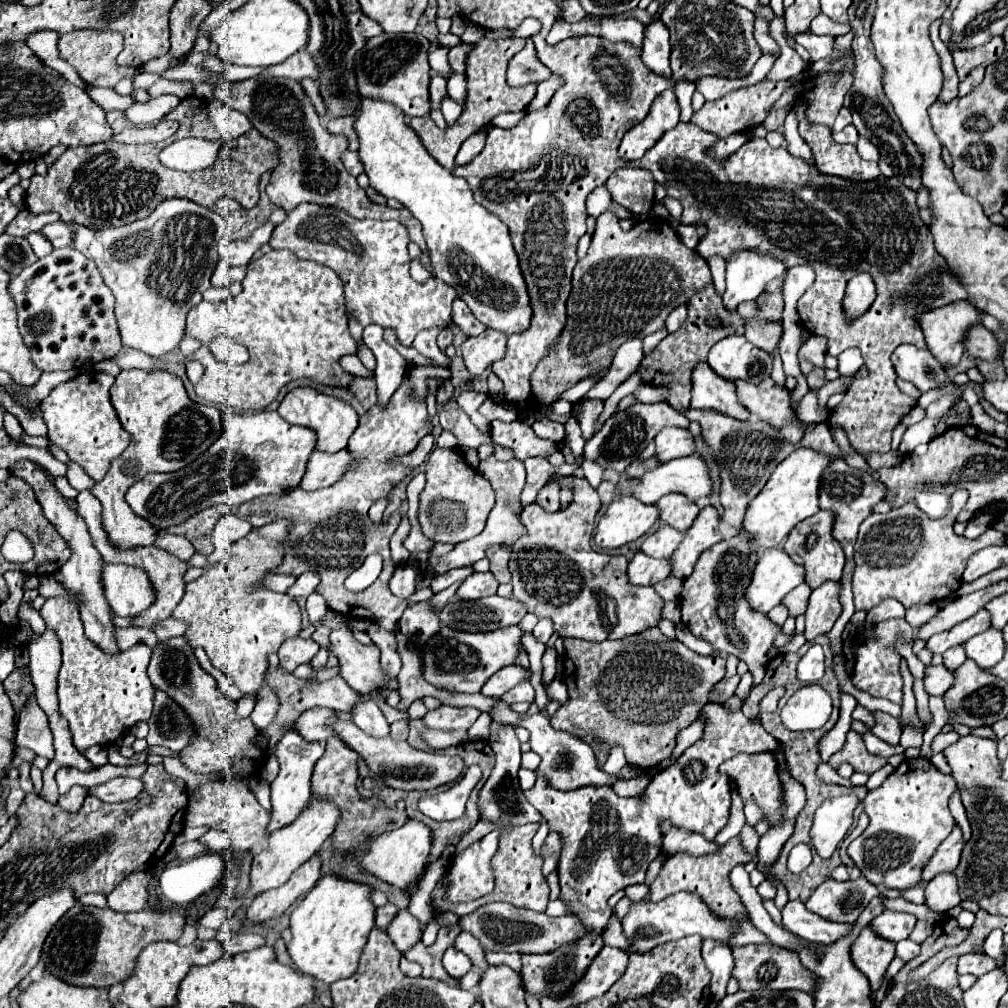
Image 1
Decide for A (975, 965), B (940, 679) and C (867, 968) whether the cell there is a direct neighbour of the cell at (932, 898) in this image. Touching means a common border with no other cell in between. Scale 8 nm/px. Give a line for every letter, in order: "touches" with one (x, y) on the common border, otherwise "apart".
A: apart
B: apart
C: apart

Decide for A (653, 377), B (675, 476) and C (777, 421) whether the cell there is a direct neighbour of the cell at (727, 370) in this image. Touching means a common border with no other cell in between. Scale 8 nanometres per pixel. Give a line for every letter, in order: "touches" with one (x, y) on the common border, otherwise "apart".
A: touches (719, 340)
B: apart
C: touches (750, 382)

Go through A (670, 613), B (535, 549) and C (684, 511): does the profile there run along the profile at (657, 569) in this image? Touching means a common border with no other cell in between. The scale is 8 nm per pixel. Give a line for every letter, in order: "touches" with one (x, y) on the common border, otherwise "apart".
A: apart
B: touches (633, 584)
C: apart

